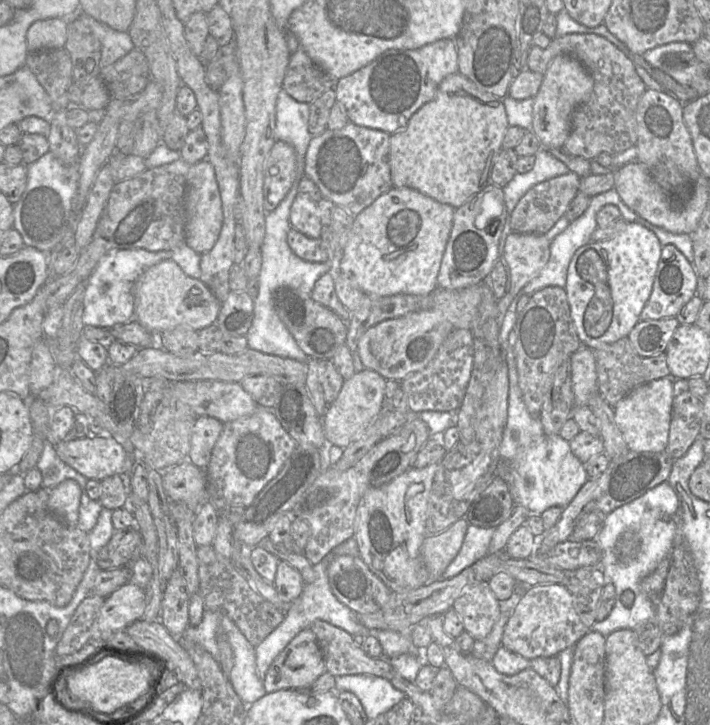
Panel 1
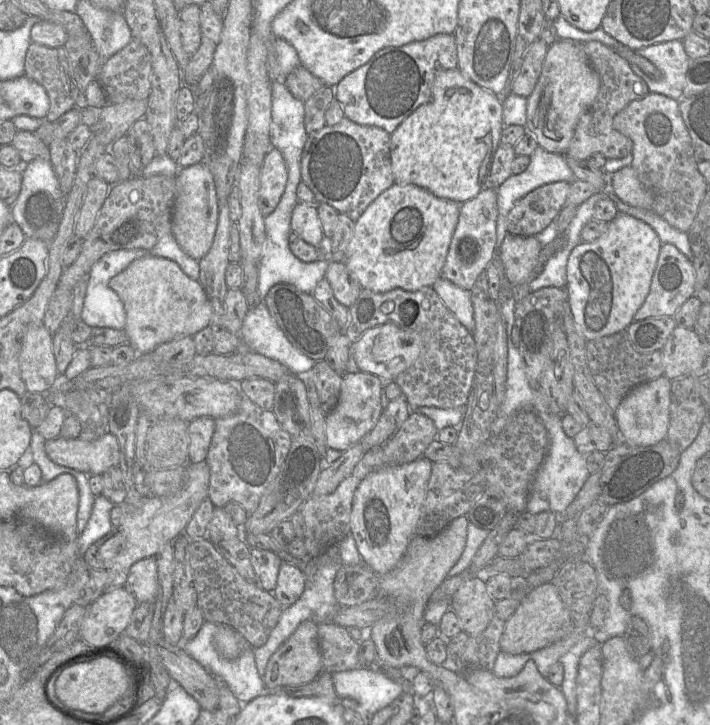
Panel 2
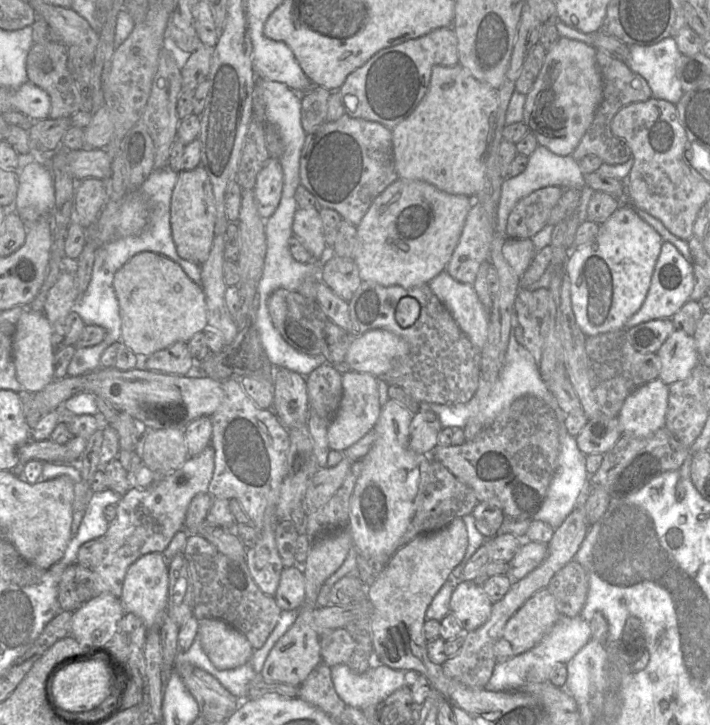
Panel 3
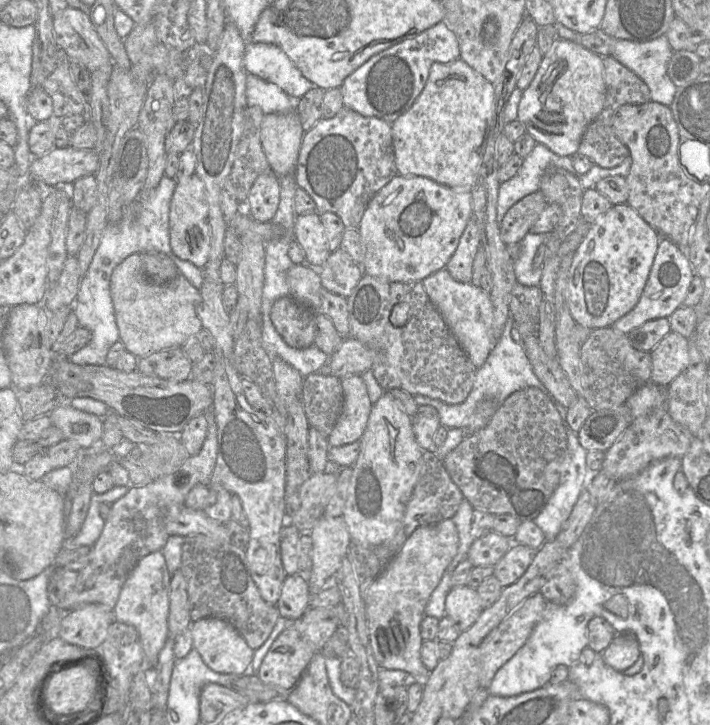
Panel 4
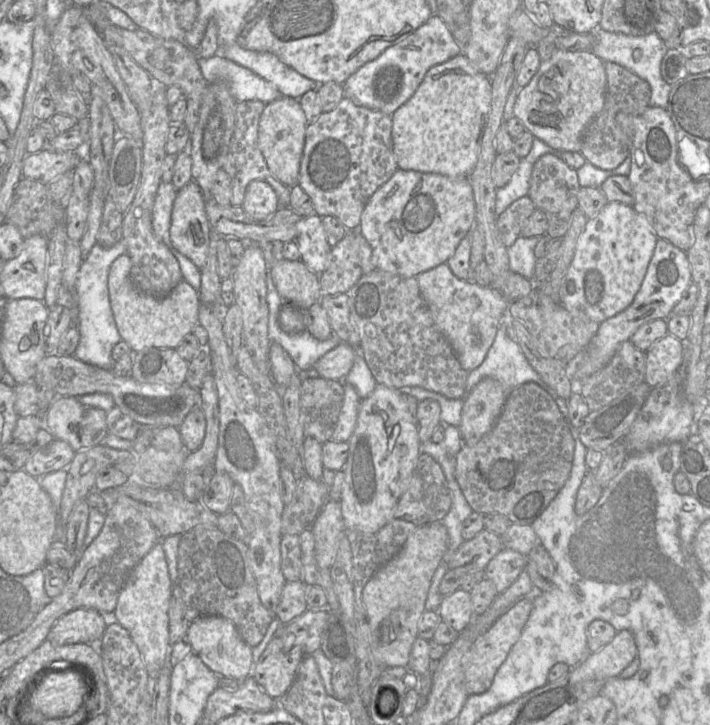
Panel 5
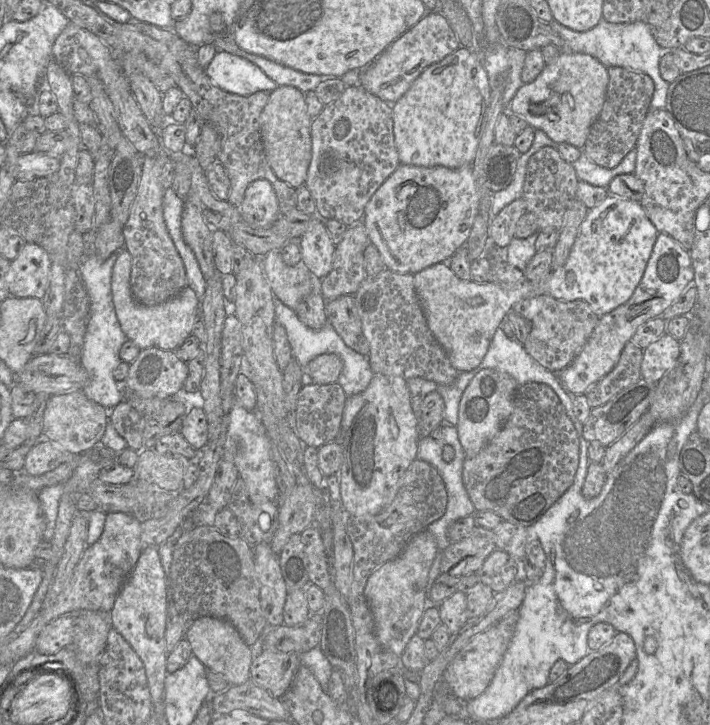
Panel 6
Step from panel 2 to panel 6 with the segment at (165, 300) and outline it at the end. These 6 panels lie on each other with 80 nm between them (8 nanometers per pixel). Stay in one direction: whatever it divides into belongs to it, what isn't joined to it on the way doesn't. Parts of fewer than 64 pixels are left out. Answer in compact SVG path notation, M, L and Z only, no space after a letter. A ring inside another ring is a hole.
M123 247L113 265L111 275L111 292L114 310L120 327L128 339L141 350L160 348L171 351L177 343L192 335L195 321L198 319L200 300L187 285L175 297L154 306L146 306L137 302L130 289L131 256Z

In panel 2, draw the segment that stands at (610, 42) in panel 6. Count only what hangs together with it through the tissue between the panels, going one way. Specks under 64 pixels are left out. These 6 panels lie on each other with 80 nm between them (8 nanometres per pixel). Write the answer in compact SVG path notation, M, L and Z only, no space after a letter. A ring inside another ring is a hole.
M682 40L654 44L636 52L654 64L663 74L662 80L655 81L636 64L630 64L632 71L647 84L649 91L680 101L690 59L684 50Z

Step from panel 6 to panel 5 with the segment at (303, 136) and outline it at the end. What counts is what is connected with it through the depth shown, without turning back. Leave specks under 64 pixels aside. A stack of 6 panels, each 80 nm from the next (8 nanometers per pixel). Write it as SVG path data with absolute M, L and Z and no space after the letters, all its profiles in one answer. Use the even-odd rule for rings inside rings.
M282 96L266 104L259 121L259 148L273 176L287 187L298 184L308 123L298 99Z

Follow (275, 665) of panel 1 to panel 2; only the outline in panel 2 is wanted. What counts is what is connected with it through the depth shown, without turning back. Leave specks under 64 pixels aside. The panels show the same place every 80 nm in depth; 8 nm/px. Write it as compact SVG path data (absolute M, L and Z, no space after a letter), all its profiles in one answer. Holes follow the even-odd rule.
M305 620L270 657L263 676L263 682L267 689L301 686L315 680L322 670L323 664L318 643L317 623L312 620Z

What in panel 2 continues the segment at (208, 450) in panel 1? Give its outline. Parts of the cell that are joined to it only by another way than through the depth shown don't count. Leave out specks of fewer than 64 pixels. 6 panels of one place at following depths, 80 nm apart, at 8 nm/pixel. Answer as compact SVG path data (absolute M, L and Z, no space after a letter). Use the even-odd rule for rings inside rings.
M207 416L198 417L188 423L190 463L206 461L215 425L216 420Z

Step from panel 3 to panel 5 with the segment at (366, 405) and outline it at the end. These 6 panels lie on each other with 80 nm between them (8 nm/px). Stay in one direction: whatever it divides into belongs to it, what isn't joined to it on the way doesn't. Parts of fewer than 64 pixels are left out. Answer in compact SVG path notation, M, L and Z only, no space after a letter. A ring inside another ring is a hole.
M343 383L343 387L344 399L337 424L331 437L331 441L333 442L348 442L357 425L361 399L352 385Z

